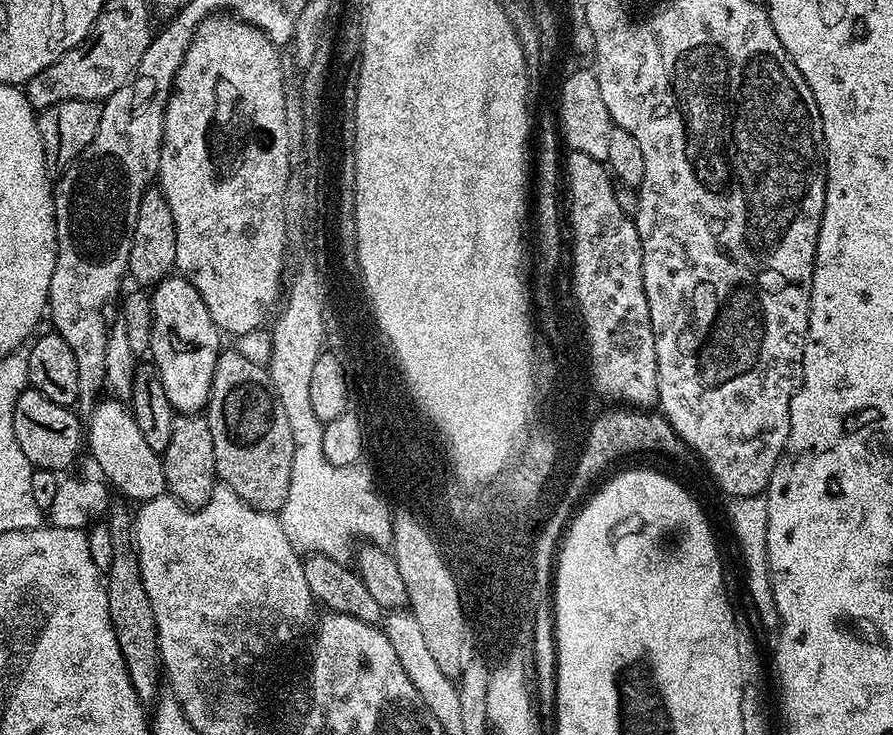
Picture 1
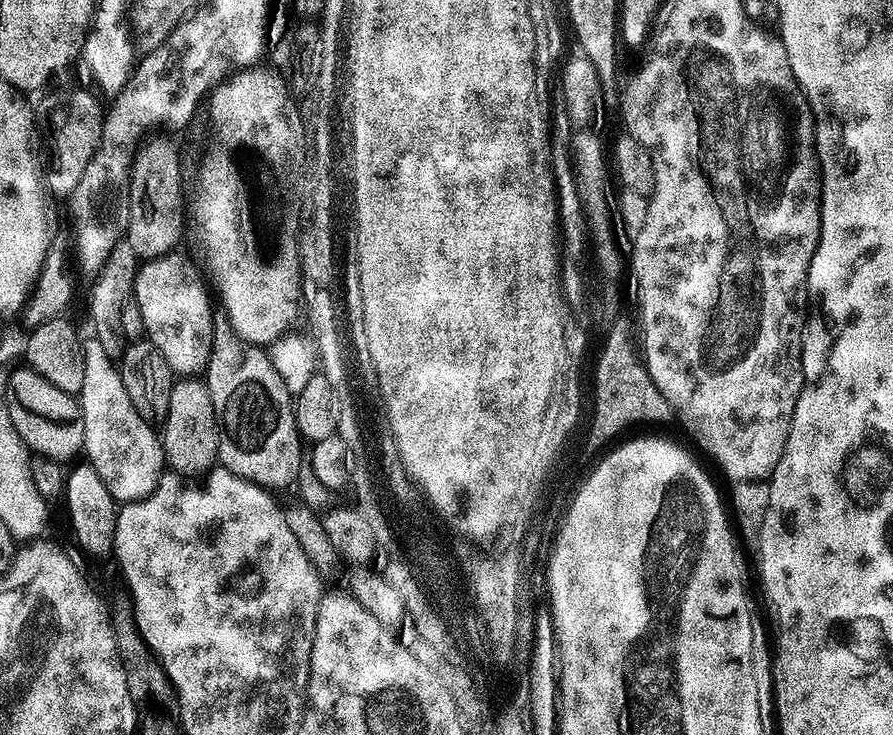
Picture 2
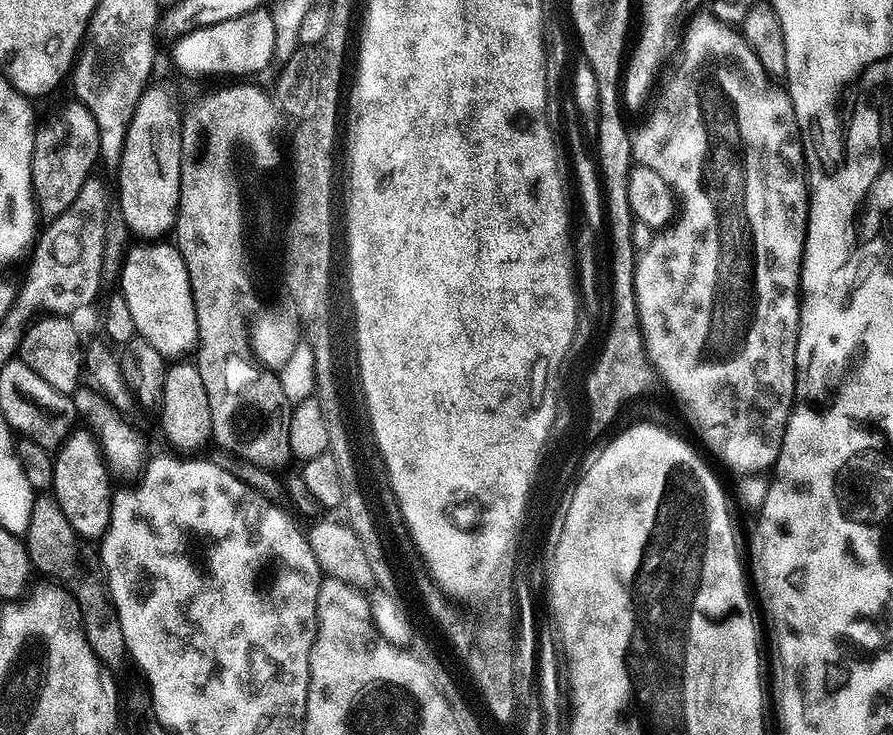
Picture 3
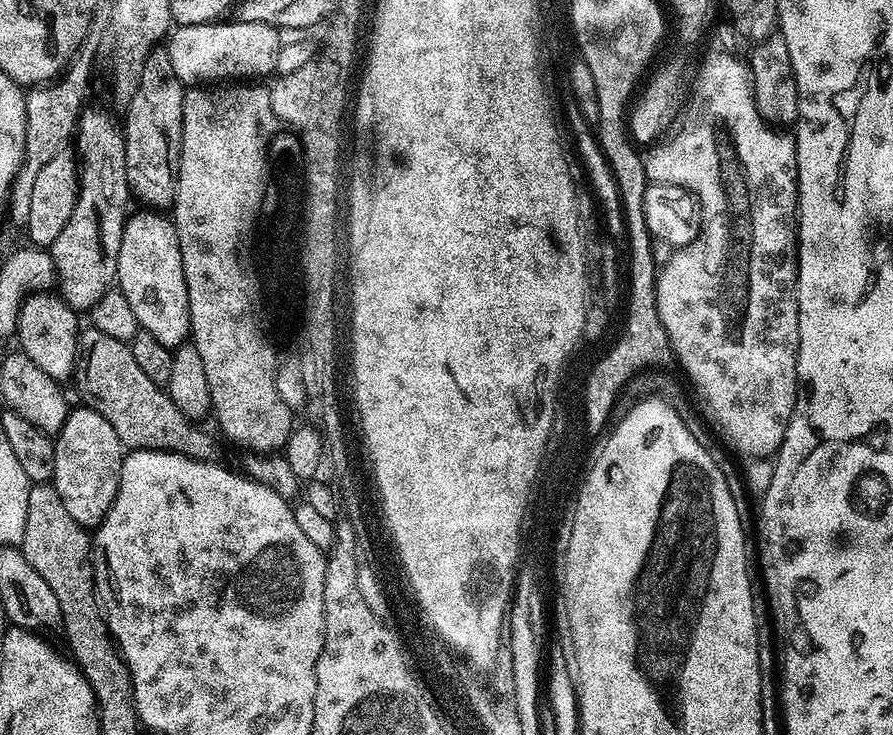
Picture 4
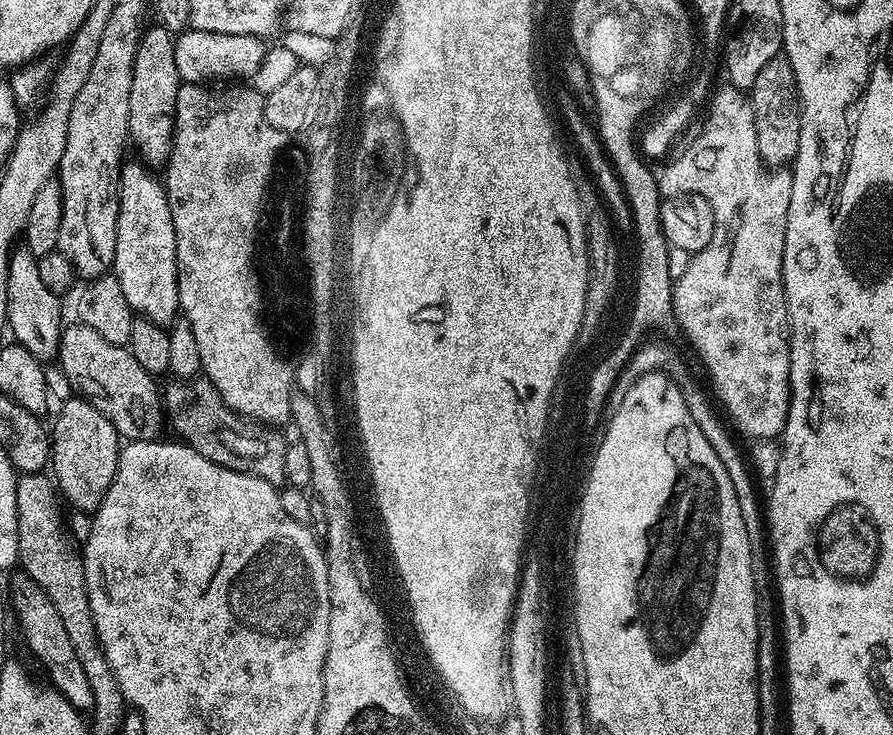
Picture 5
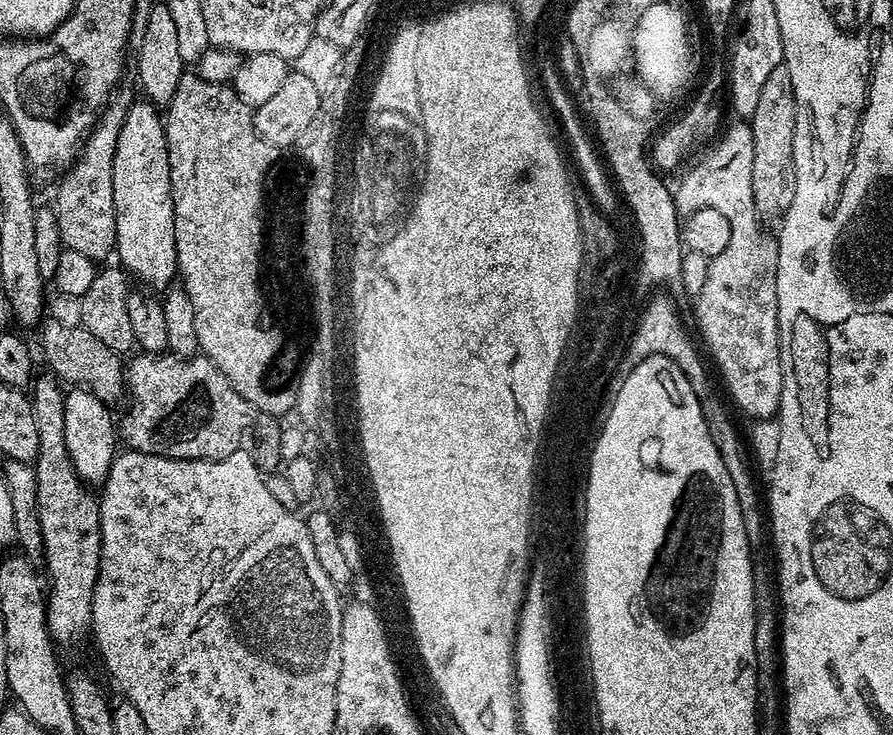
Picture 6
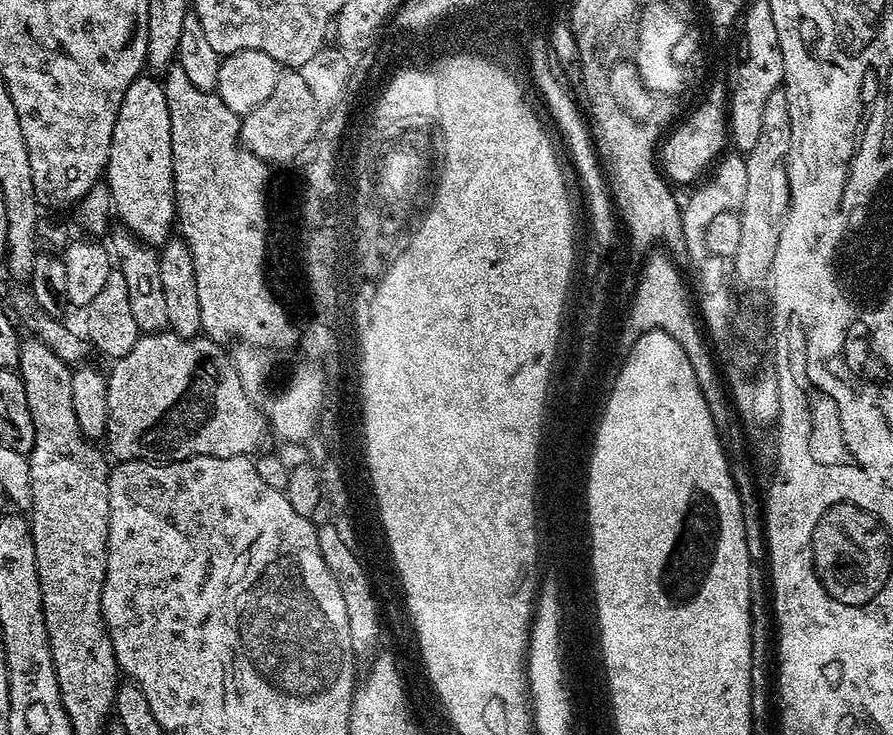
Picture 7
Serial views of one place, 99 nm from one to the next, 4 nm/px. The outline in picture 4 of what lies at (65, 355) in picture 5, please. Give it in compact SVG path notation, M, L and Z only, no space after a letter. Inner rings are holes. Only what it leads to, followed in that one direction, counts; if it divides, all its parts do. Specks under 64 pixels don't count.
M91 326L85 328L77 337L74 384L84 396L83 403L110 422L123 447L133 451L150 449L180 453L191 460L208 463L222 460L223 443L219 437L194 426L193 421L178 410L167 391L139 369L131 347L125 341Z

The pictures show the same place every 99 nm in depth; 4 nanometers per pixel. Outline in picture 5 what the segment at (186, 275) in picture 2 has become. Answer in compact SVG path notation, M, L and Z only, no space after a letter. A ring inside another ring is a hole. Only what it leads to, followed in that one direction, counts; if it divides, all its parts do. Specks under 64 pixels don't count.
M125 163L120 169L118 238L112 268L133 313L155 324L168 326L177 319L180 312L172 211L163 183L159 179L155 180L143 163L137 163Z

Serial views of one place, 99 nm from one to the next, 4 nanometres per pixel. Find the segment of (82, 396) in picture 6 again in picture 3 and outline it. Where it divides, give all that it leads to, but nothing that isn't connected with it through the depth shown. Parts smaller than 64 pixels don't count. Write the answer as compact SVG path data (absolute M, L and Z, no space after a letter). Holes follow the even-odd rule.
M75 429L57 449L53 459L55 470L51 489L66 520L81 539L98 540L103 537L109 526L113 489L110 486L110 472L101 455L99 443L91 431L84 430Z

